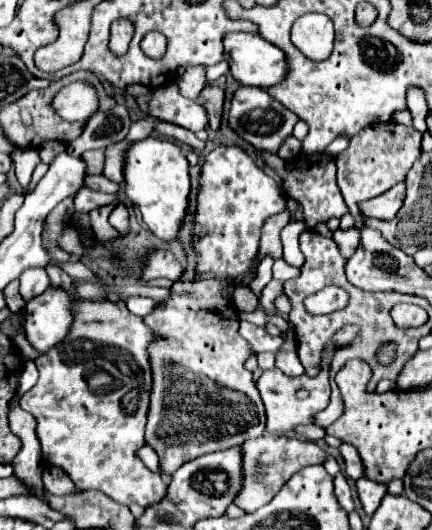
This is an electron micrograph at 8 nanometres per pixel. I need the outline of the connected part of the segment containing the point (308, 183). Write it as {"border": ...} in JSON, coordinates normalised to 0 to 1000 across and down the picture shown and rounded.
{"border":[[[613,289],[613,300],[618,300],[618,308],[646,326],[646,334],[660,338],[664,368],[669,368],[674,375],[683,375],[683,379],[701,391],[706,421],[711,421],[715,428],[729,428],[729,425],[743,421],[743,417],[762,417],[766,409],[794,409],[799,402],[808,402],[808,391],[803,391],[799,379],[789,375],[789,360],[785,360],[780,342],[775,342],[775,308],[771,308],[775,296],[766,296],[762,311],[706,311],[706,315],[711,315],[711,326],[692,326],[692,323],[664,326],[664,323],[660,323],[660,304],[646,300],[641,292]]]}

